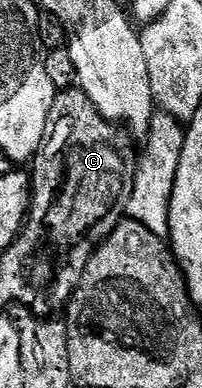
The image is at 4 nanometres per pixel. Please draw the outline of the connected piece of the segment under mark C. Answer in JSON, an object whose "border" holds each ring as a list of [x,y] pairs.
{"border":[[[73,88],[73,90],[61,89],[56,95],[54,104],[50,108],[50,116],[48,117],[48,132],[44,139],[43,146],[30,163],[30,177],[32,180],[32,209],[29,211],[27,222],[24,223],[24,231],[17,239],[17,253],[22,260],[22,276],[24,277],[24,285],[29,291],[32,290],[36,294],[41,294],[46,301],[52,306],[67,307],[68,301],[72,299],[72,293],[78,288],[78,284],[82,280],[82,276],[86,272],[86,264],[92,259],[92,254],[96,247],[100,245],[104,239],[110,236],[110,232],[125,217],[128,209],[128,198],[132,195],[132,189],[136,183],[136,168],[138,165],[138,150],[134,145],[133,139],[127,130],[121,128],[117,123],[108,122],[98,112],[98,108],[94,108],[94,104],[86,97],[83,90]]]}

